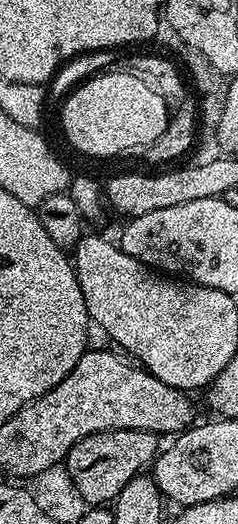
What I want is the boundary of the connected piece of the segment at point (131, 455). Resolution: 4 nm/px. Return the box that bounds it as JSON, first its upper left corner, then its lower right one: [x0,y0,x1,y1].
[65,430,160,506]

